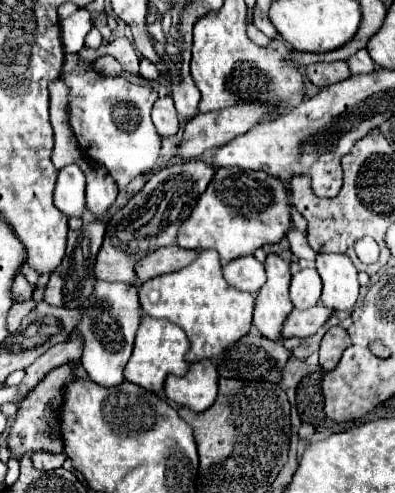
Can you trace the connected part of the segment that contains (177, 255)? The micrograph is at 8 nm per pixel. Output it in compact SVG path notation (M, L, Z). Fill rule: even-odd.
M179 245L161 247L161 249L153 251L151 255L147 255L143 261L139 261L135 267L135 273L137 273L139 281L143 283L153 277L159 277L165 273L175 273L175 271L187 267L197 255L199 255L199 251L189 251Z

